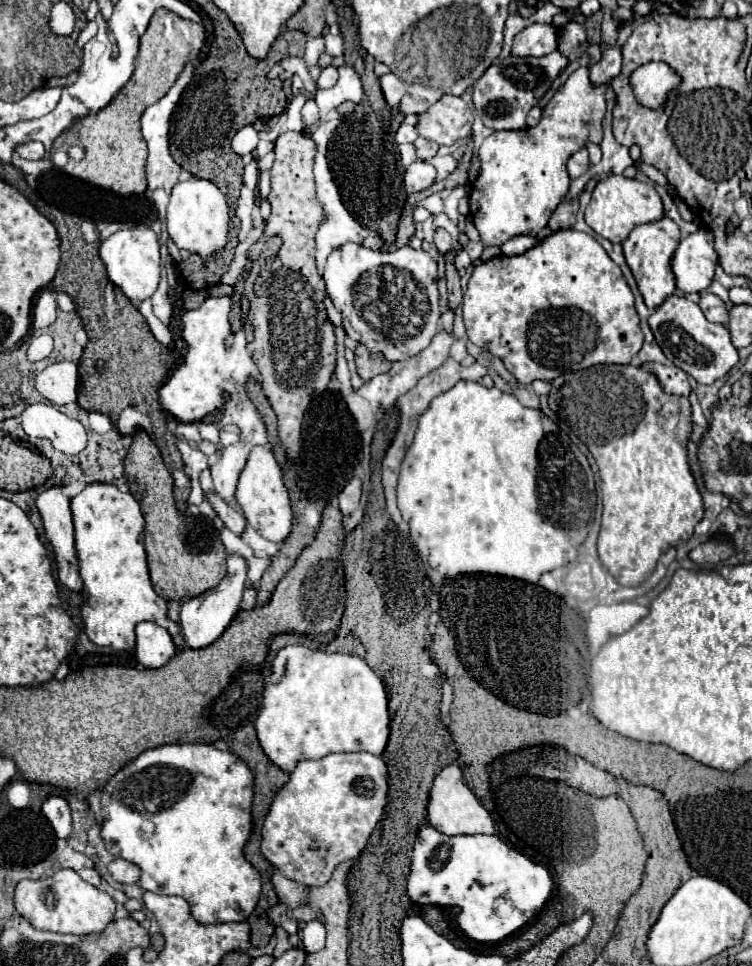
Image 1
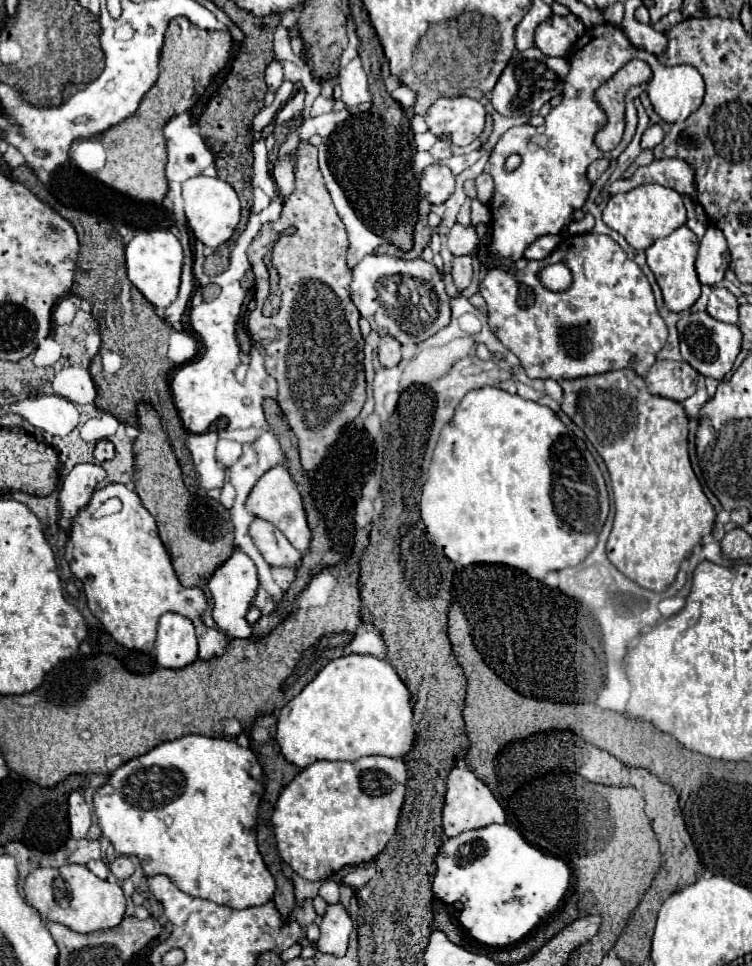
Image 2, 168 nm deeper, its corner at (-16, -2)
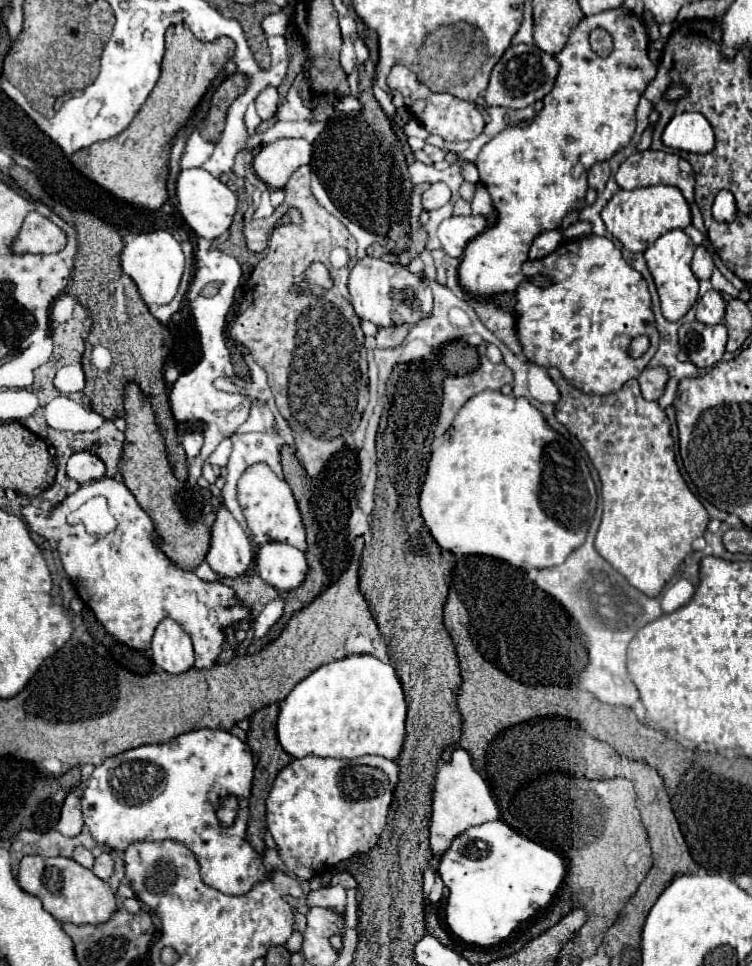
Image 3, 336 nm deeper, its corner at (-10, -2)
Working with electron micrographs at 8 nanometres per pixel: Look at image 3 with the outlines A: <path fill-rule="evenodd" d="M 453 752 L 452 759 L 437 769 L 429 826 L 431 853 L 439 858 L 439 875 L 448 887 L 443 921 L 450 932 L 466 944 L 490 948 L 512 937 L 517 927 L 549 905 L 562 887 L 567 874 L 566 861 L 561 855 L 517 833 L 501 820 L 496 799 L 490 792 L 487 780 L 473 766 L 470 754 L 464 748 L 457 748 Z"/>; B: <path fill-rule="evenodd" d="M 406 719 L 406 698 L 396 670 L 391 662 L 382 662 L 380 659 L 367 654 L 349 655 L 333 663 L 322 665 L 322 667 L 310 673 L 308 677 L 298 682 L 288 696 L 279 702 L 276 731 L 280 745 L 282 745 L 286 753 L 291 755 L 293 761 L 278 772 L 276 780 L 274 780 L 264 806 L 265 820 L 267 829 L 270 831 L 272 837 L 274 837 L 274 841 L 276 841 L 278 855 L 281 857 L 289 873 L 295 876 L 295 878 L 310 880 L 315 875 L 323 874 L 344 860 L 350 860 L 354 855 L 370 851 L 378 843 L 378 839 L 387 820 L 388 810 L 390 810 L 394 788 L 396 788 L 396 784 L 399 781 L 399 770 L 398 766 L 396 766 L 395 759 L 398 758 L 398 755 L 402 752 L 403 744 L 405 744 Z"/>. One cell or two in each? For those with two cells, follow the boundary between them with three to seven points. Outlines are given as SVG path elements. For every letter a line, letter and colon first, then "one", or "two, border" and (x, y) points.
A: two, border (500, 818), (470, 826), (451, 842), (440, 858)
B: two, border (293, 758), (307, 754), (334, 758), (353, 758), (364, 754), (376, 754), (394, 760)

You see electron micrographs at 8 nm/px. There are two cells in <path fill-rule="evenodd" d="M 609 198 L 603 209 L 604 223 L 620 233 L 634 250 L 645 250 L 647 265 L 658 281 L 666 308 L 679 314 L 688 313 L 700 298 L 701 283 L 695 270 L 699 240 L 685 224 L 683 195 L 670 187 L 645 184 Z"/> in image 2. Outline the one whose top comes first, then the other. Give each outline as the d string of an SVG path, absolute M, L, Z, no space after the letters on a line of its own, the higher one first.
M658 184L637 185L634 189L609 197L602 218L610 229L626 239L634 250L646 250L656 239L667 237L686 223L686 209L683 195Z
M685 224L669 233L667 237L656 239L645 250L647 265L658 281L664 305L672 312L688 313L690 307L700 298L701 283L695 270L698 248L698 237Z

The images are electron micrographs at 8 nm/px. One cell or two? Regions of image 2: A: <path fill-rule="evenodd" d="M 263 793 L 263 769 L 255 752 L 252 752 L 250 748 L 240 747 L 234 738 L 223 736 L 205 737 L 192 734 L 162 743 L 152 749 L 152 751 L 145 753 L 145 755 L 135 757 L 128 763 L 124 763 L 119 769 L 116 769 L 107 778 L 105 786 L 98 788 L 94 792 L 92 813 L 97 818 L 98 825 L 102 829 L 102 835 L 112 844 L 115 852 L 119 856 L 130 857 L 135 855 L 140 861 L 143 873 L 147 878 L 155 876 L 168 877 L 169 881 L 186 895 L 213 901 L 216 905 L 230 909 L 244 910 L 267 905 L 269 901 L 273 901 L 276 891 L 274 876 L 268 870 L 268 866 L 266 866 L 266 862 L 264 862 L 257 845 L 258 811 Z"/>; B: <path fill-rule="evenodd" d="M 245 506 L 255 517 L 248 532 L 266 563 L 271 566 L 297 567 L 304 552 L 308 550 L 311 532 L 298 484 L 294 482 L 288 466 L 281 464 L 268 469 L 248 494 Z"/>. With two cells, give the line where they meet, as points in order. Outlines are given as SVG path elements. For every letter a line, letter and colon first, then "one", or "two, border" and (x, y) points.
A: one
B: two, border (255, 517), (263, 518), (273, 524), (302, 554)

